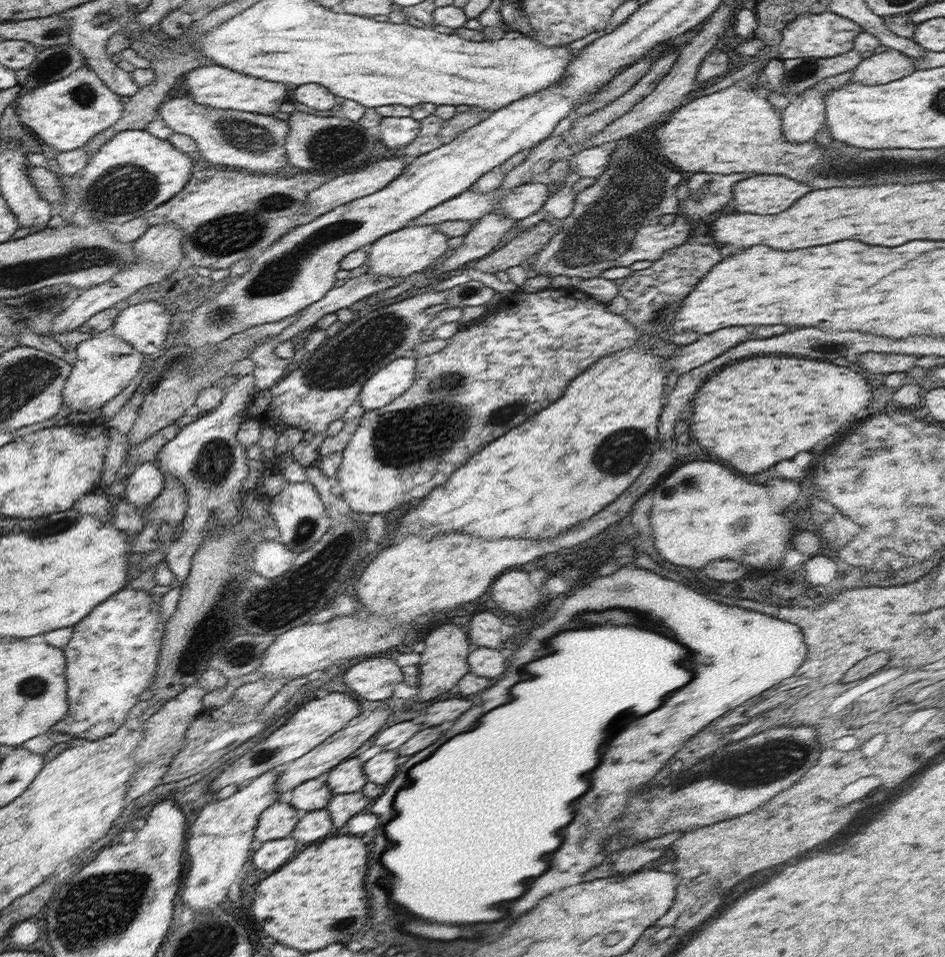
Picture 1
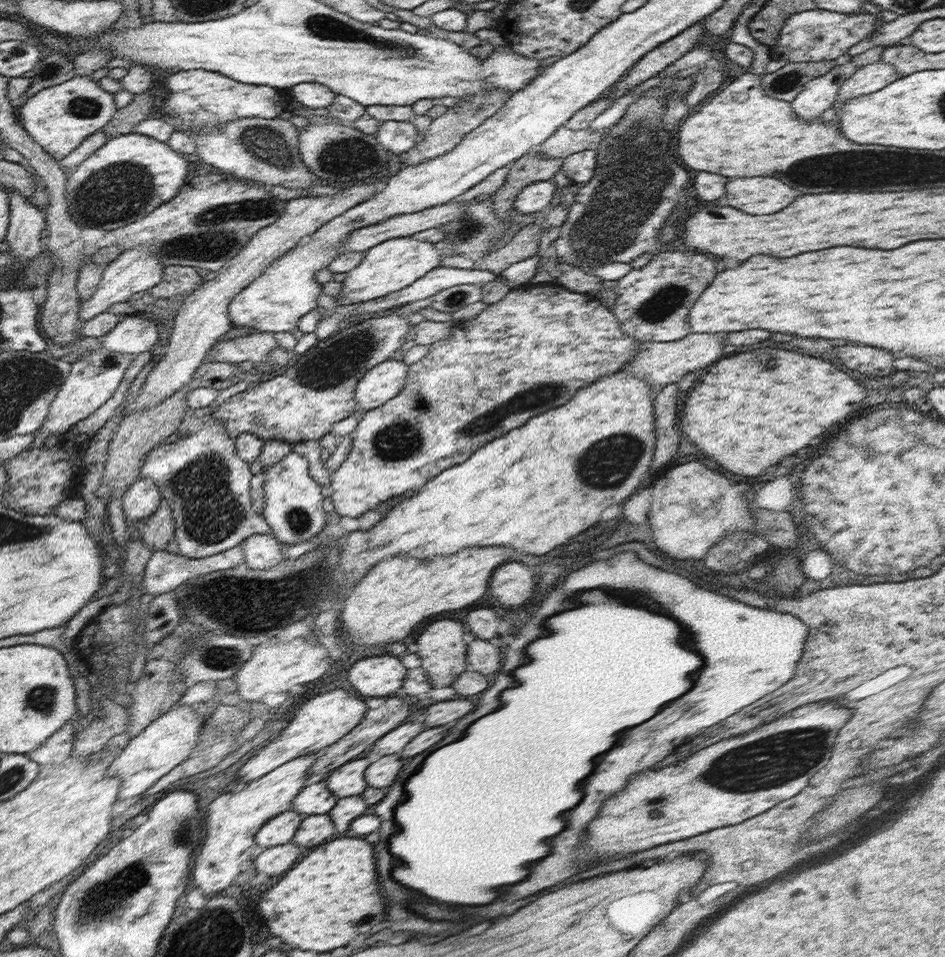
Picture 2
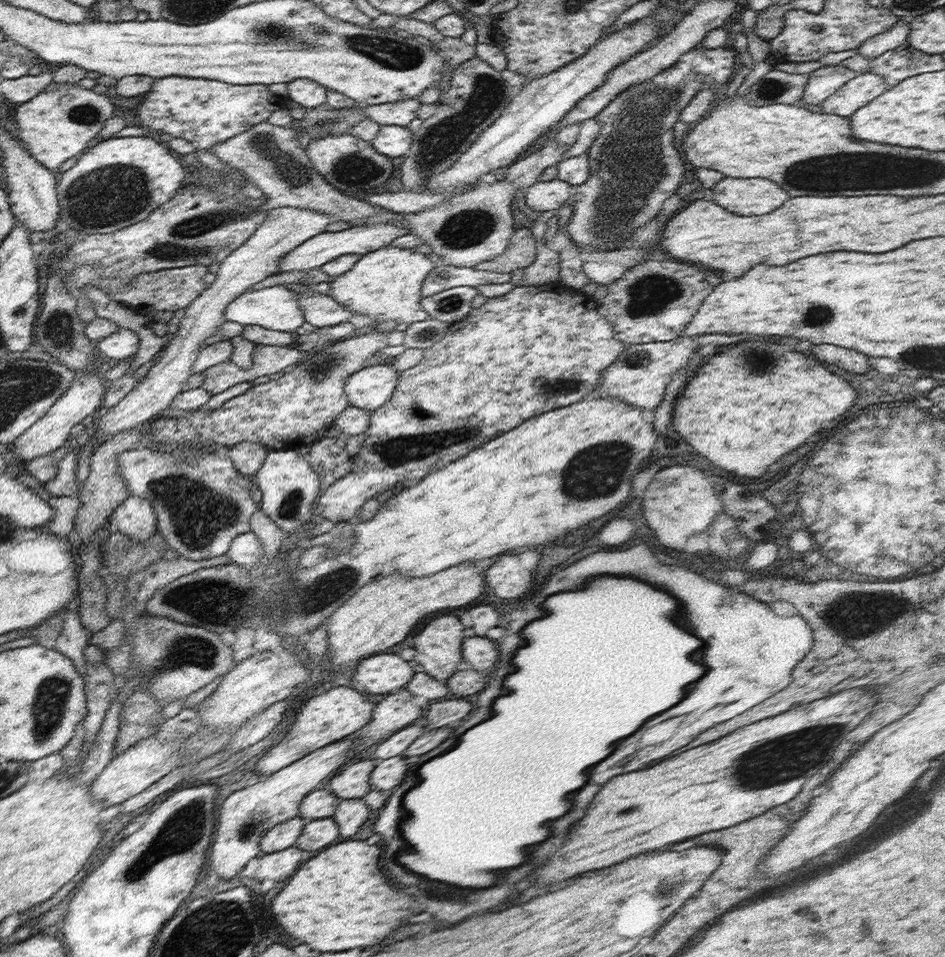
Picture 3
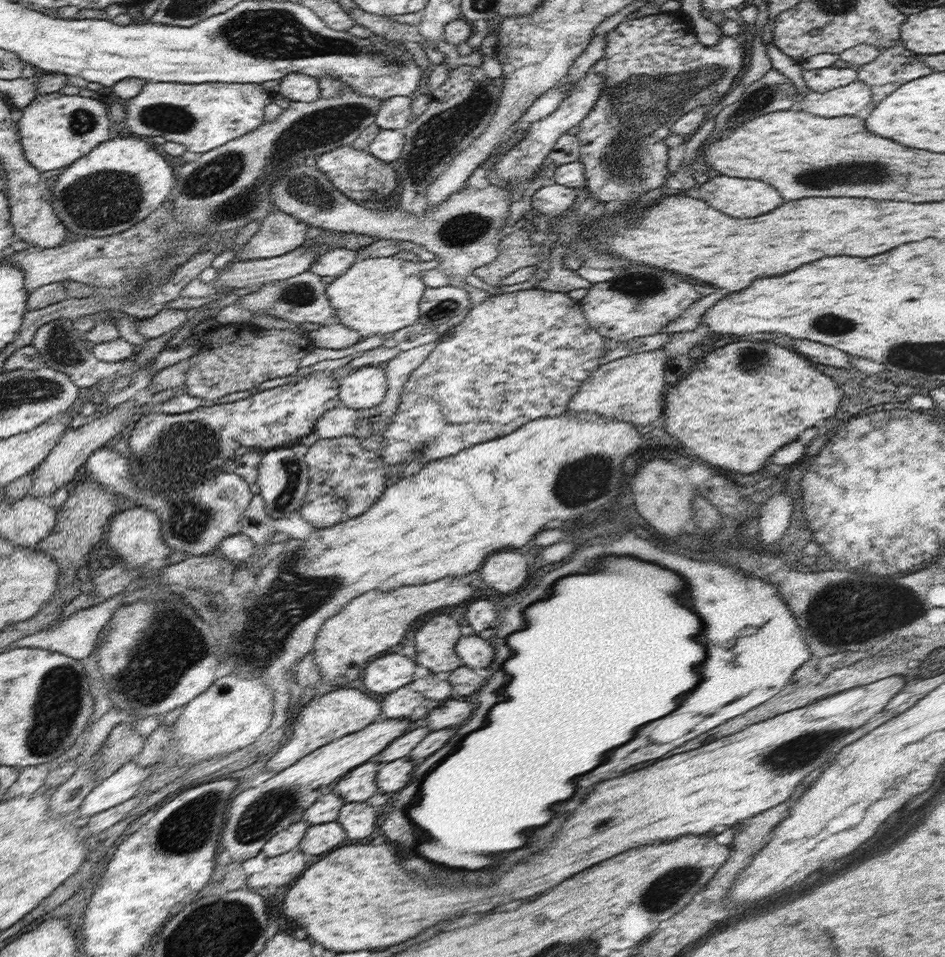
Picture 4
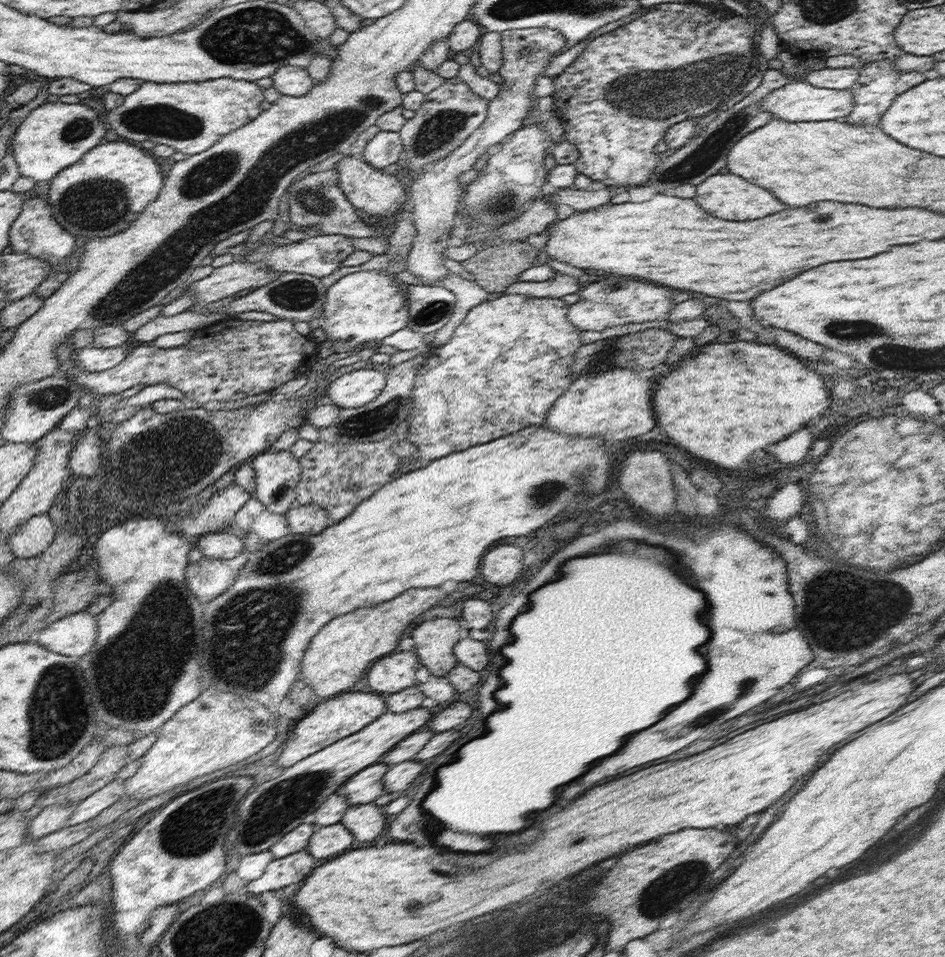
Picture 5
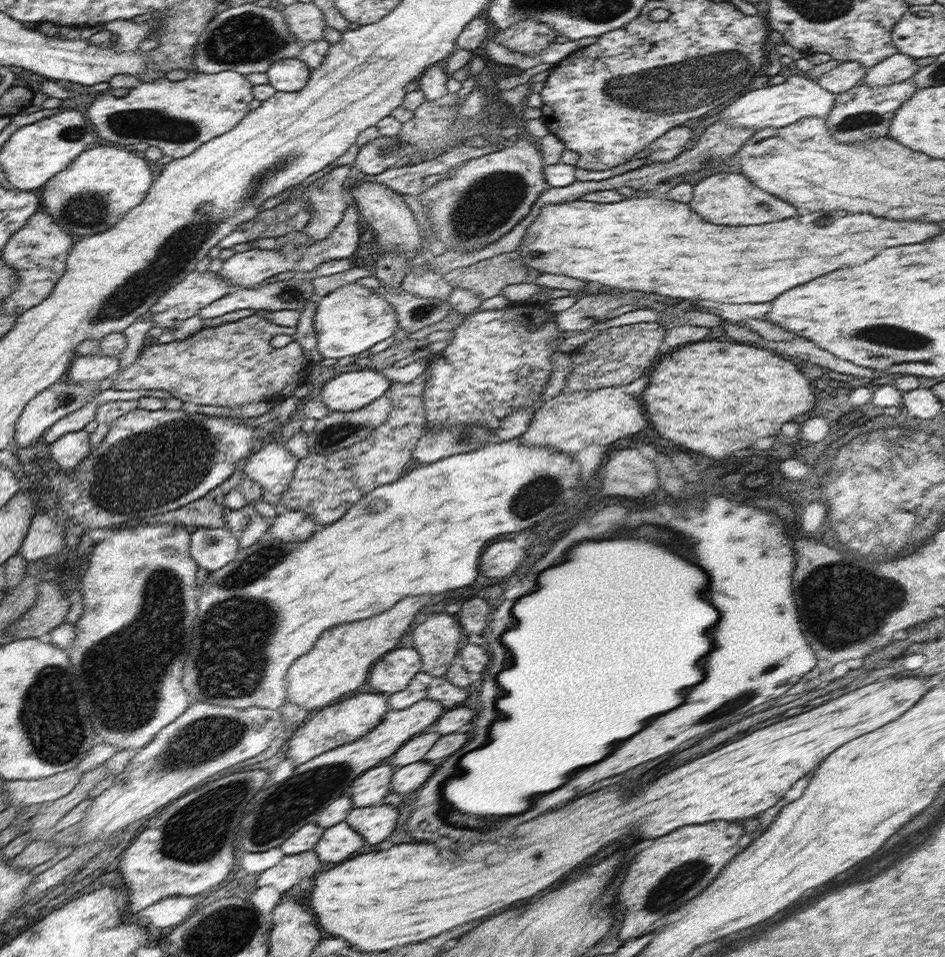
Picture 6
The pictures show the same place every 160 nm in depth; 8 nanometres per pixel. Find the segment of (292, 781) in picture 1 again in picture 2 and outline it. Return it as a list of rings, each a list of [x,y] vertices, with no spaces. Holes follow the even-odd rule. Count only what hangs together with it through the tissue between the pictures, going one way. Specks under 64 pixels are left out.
[[[388,696],[386,702],[378,708],[368,709],[364,718],[358,726],[355,726],[352,730],[348,731],[348,734],[344,734],[344,737],[340,738],[338,742],[332,743],[324,749],[323,755],[316,760],[316,762],[310,767],[309,778],[307,770],[307,782],[308,784],[316,784],[321,780],[328,780],[331,772],[340,768],[343,764],[350,762],[355,756],[358,756],[363,750],[366,750],[368,746],[372,746],[378,741],[384,734],[388,734],[391,730],[394,730],[397,726],[400,726],[410,714],[410,708],[408,704],[398,697]]]

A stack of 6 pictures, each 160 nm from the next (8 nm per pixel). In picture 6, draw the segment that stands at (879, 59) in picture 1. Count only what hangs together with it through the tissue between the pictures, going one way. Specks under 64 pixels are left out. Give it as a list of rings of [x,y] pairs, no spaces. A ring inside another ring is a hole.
[[[789,76],[782,84],[768,85],[765,88],[745,91],[736,101],[718,113],[718,120],[728,126],[741,126],[755,132],[768,126],[782,128],[802,118],[827,119],[834,110],[836,94],[822,88],[816,80],[804,76]]]

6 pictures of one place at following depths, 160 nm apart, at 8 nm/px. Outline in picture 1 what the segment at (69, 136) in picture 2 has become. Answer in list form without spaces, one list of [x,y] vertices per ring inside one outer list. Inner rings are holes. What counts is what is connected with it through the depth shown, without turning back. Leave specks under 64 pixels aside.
[[[82,66],[62,80],[39,86],[30,92],[20,92],[16,101],[15,110],[20,123],[41,142],[54,146],[59,152],[68,152],[75,148],[84,147],[95,134],[114,126],[122,116],[124,105],[113,90],[102,82],[102,79],[88,66]]]

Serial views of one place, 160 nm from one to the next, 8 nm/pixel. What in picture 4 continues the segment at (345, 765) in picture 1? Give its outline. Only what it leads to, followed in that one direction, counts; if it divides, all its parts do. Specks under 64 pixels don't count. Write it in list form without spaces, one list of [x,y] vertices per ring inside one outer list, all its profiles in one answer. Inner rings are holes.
[[[372,759],[353,768],[336,784],[334,792],[343,797],[345,802],[367,801],[376,790],[377,772],[381,766],[372,766]]]

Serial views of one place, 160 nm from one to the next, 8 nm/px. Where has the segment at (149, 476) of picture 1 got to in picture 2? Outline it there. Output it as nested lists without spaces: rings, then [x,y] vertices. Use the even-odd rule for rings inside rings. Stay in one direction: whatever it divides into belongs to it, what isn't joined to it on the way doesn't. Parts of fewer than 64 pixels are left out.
[[[139,477],[130,487],[122,498],[123,513],[130,526],[142,521],[156,512],[160,506],[162,495],[156,487],[156,483],[150,478]]]

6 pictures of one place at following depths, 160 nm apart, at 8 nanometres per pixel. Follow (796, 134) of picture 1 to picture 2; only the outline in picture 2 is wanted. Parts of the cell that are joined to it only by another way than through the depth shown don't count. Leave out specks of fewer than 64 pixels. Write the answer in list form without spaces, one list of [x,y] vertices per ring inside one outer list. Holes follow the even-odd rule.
[[[848,61],[842,65],[834,65],[826,74],[807,82],[791,102],[794,114],[798,114],[802,120],[810,121],[821,116],[828,108],[833,108],[840,87],[856,69],[856,66]]]

